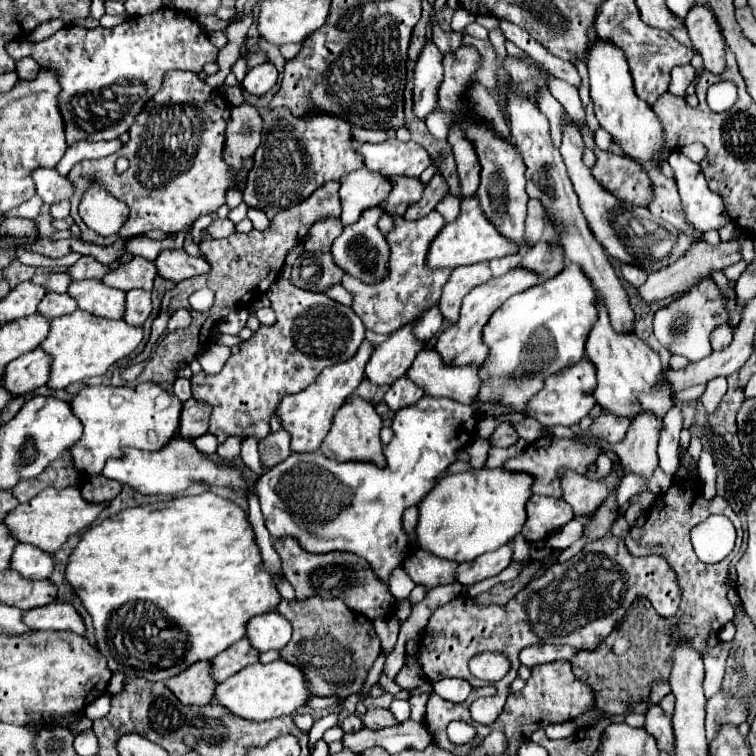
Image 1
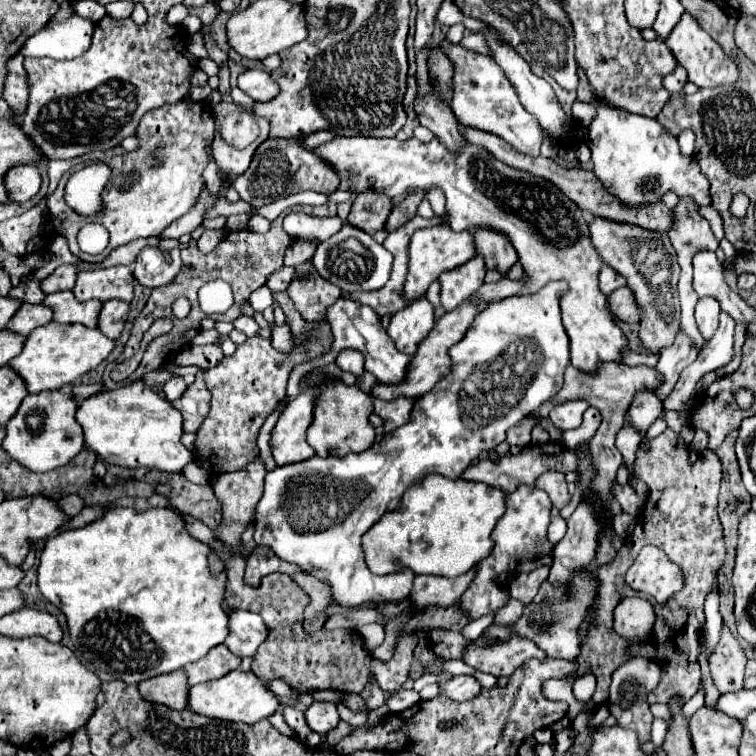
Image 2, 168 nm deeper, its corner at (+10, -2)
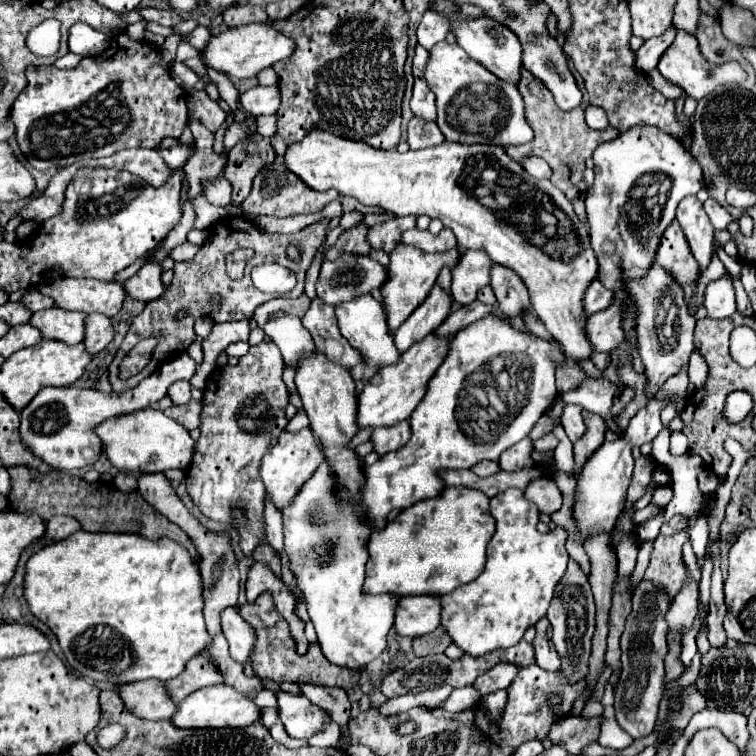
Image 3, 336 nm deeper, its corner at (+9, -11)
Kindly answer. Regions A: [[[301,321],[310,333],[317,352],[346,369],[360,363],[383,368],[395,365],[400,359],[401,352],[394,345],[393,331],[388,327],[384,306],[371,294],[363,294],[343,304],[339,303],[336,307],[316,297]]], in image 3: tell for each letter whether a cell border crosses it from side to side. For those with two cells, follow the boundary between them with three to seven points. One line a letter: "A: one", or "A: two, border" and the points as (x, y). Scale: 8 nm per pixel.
A: two, border (335, 307), (335, 318), (341, 335), (359, 354), (363, 362)

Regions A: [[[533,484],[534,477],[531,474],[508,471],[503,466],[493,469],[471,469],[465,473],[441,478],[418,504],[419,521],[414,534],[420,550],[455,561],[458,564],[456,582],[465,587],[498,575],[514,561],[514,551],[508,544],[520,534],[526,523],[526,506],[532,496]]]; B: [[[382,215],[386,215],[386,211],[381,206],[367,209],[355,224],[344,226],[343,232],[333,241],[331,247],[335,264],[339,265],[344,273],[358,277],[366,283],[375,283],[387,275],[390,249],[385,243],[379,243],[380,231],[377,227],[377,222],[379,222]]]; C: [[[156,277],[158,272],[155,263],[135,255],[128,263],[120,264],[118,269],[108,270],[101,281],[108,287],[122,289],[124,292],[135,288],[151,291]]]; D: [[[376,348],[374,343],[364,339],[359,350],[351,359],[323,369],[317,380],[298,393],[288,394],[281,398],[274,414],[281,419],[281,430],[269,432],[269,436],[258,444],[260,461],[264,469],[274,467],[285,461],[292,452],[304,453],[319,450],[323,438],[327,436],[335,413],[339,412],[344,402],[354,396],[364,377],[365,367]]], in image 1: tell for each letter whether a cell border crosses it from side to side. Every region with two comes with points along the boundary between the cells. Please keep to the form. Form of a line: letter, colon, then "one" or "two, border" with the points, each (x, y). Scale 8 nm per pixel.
A: two, border (507, 544), (502, 544), (494, 550), (482, 552), (471, 560), (458, 564)
B: one
C: one
D: two, border (282, 427), (290, 435), (290, 448), (292, 451)

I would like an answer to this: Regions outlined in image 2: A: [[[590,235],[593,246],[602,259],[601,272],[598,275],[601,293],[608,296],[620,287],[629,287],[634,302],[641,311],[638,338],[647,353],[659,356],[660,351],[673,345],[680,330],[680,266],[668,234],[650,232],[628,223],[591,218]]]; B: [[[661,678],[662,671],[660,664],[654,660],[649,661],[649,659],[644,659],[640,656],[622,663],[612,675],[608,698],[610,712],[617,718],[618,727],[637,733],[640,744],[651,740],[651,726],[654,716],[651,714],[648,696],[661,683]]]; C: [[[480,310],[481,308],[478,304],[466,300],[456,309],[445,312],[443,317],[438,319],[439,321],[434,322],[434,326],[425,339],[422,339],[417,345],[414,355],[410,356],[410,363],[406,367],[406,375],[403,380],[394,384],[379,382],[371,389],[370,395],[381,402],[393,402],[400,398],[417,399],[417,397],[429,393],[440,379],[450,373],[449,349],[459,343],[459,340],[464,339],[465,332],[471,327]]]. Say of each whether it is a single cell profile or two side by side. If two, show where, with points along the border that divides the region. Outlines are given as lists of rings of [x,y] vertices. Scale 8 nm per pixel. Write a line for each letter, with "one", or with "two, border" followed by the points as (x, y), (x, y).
A: two, border (602, 264), (608, 264), (620, 274), (625, 280), (626, 285)
B: one
C: one

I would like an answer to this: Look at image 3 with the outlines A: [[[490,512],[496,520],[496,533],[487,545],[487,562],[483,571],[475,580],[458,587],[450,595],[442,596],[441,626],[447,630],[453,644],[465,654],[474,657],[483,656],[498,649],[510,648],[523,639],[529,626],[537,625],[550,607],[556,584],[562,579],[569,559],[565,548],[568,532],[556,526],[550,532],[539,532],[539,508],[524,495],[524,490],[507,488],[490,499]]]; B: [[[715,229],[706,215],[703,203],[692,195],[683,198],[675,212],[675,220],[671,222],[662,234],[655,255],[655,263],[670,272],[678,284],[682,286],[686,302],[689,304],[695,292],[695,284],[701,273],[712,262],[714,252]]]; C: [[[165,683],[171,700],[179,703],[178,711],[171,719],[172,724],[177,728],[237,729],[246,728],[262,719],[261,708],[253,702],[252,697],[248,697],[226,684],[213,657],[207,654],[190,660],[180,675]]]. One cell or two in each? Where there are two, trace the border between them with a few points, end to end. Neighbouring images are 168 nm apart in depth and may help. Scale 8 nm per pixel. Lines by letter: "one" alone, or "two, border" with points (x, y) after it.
A: one
B: two, border (675, 218), (684, 234), (700, 273)
C: two, border (225, 683), (201, 687), (178, 702)

